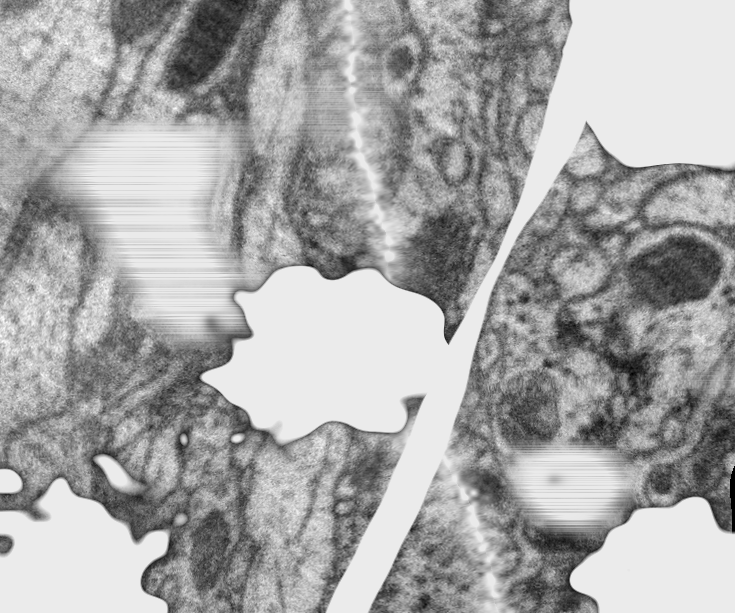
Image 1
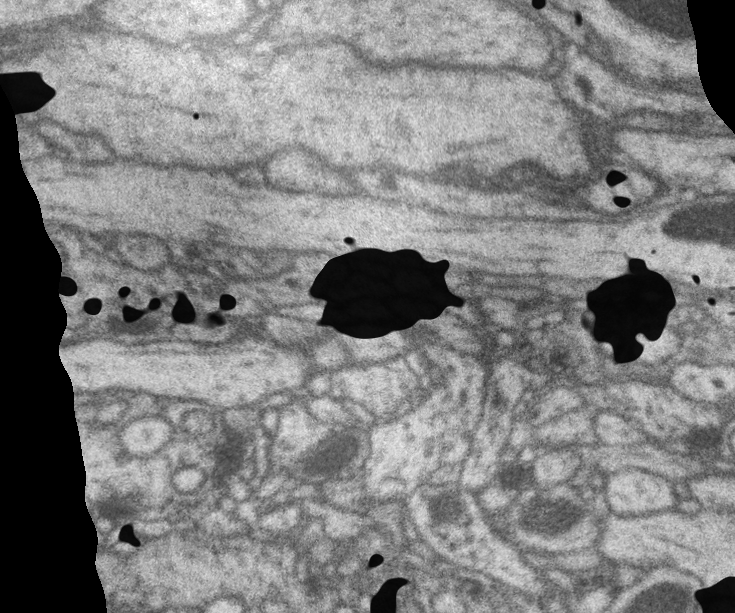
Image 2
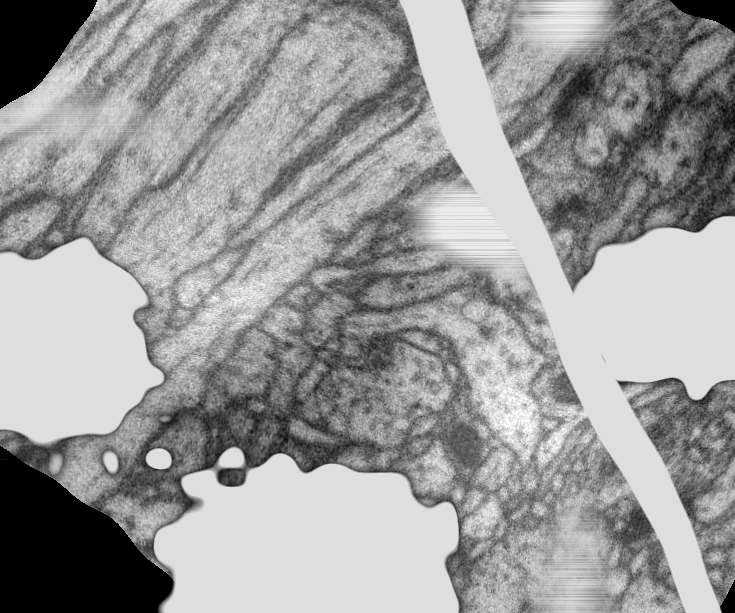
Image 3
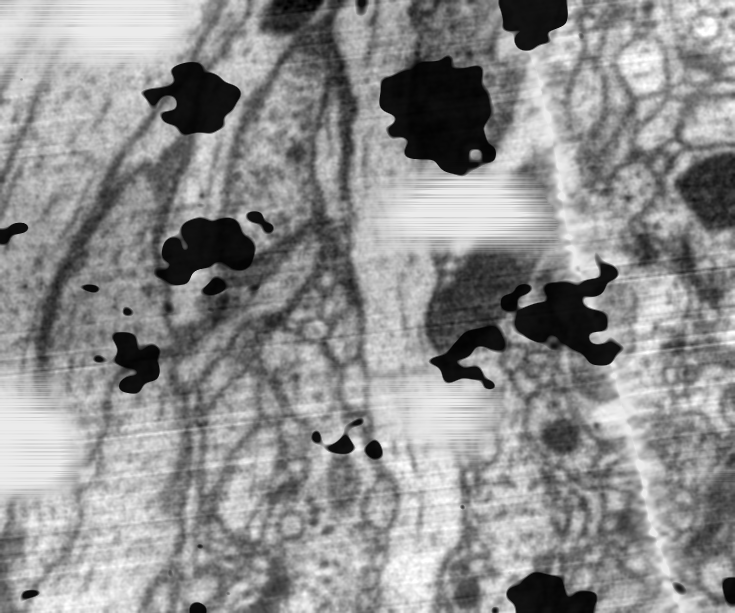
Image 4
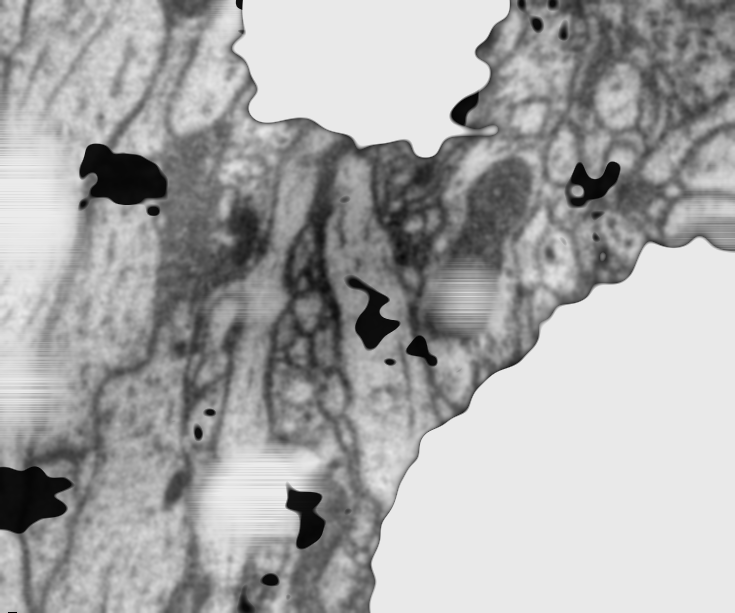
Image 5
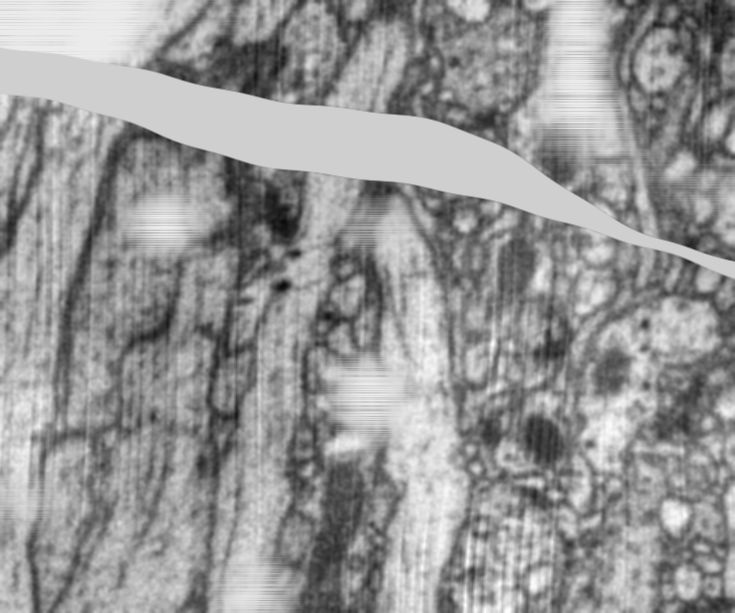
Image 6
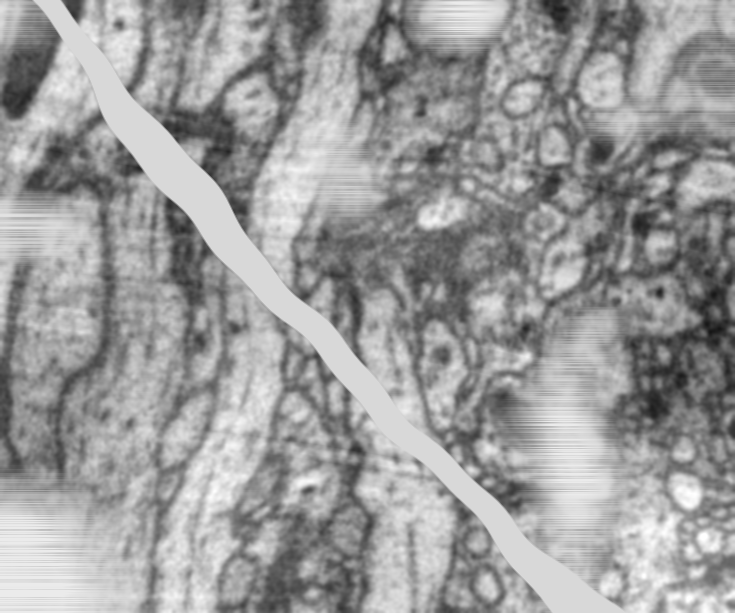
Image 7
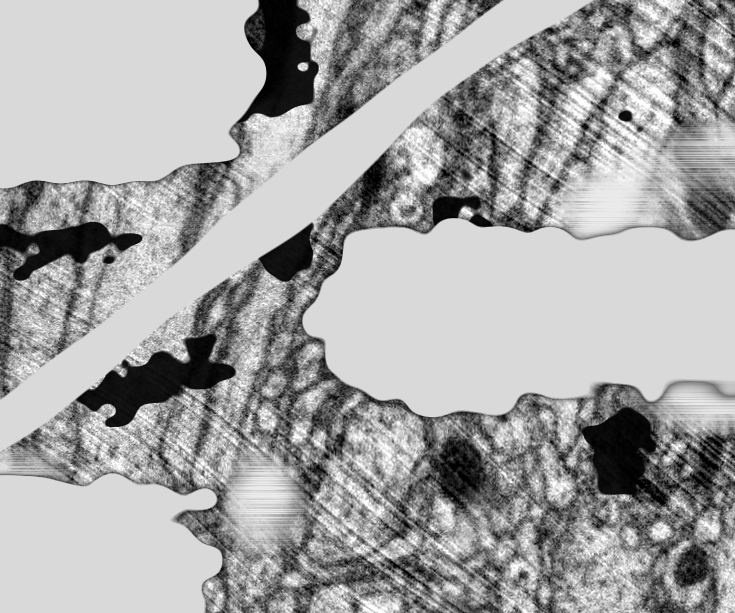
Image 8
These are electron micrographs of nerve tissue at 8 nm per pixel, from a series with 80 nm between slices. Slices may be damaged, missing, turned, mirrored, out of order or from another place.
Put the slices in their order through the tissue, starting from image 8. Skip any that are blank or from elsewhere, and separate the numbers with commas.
8, 3, 2, 7, 6, 5, 1, 4

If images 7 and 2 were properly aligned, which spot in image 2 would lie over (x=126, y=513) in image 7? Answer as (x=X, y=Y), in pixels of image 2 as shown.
(x=224, y=127)

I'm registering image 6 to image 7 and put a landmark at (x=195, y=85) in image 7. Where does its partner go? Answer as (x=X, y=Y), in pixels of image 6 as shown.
(x=263, y=0)

